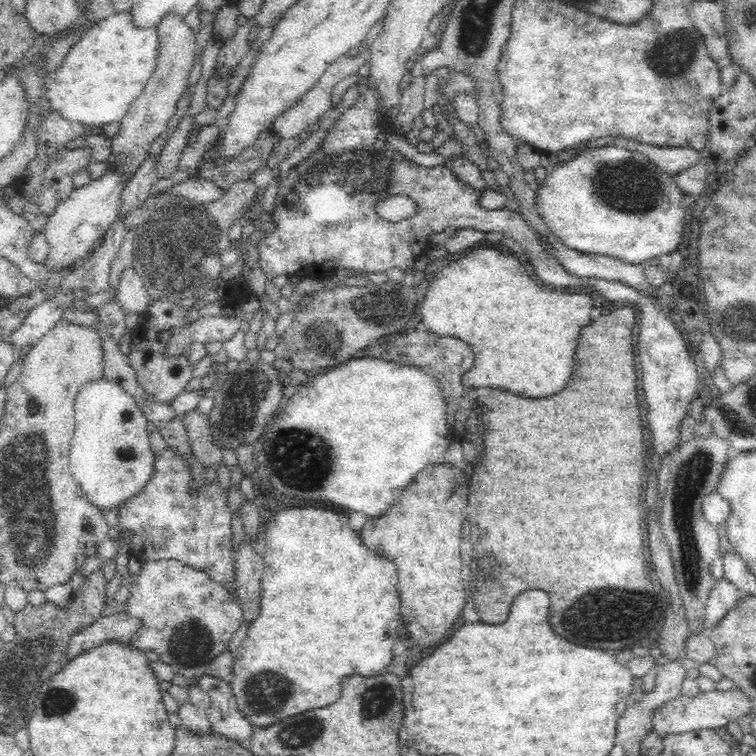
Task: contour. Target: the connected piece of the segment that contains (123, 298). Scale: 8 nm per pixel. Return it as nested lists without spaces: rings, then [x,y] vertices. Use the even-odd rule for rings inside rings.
[[[132,264],[125,267],[120,274],[116,297],[122,309],[138,314],[146,310],[146,306],[151,300],[143,285],[143,280]]]

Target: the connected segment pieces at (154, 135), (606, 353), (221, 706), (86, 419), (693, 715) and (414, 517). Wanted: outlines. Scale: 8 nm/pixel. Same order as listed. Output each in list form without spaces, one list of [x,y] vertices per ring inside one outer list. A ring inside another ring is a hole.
[[[176,11],[161,16],[157,24],[160,48],[155,72],[148,80],[140,97],[131,103],[126,116],[120,120],[120,130],[110,139],[104,166],[107,172],[113,172],[117,176],[117,182],[121,184],[122,190],[148,160],[152,144],[168,128],[170,120],[176,114],[178,102],[187,89],[188,78],[190,78],[197,53],[194,30],[186,24],[184,17],[182,13]]]
[[[621,306],[610,315],[600,316],[597,320],[593,320],[590,326],[586,326],[580,334],[570,382],[560,394],[544,400],[528,400],[506,390],[492,390],[490,396],[484,400],[482,412],[480,412],[480,420],[484,422],[484,454],[478,466],[474,468],[472,486],[468,492],[470,506],[474,508],[474,514],[472,514],[474,526],[470,528],[470,544],[472,544],[472,550],[470,550],[472,598],[470,600],[474,600],[482,622],[502,624],[504,620],[508,620],[508,614],[513,608],[512,604],[515,604],[514,598],[530,588],[546,590],[552,596],[552,614],[550,614],[552,628],[556,628],[556,632],[560,632],[560,636],[568,638],[570,642],[584,644],[590,648],[606,648],[606,650],[630,648],[632,644],[648,636],[648,632],[660,618],[660,610],[662,610],[660,604],[665,605],[665,602],[660,602],[660,596],[656,594],[656,590],[648,580],[648,572],[652,573],[652,570],[646,570],[646,558],[642,552],[644,544],[642,544],[641,526],[644,516],[643,510],[640,514],[640,492],[642,492],[644,468],[648,467],[648,463],[644,464],[646,456],[642,458],[642,454],[646,454],[646,448],[644,448],[644,434],[642,434],[642,408],[640,408],[640,398],[636,394],[638,374],[636,374],[634,338],[632,338],[634,324],[636,324],[636,310]]]
[[[203,676],[199,686],[212,697],[212,706],[207,712],[214,732],[224,740],[250,748],[255,728],[237,711],[229,685]]]
[[[106,377],[80,390],[79,396],[76,396],[74,410],[75,430],[70,448],[72,473],[94,506],[98,508],[122,507],[126,498],[142,490],[154,472],[155,458],[149,447],[147,420],[134,397],[131,397],[119,383],[110,381]]]
[[[716,688],[713,691],[704,692],[702,696],[698,696],[694,700],[680,695],[676,700],[664,706],[660,712],[656,712],[654,732],[664,739],[668,736],[678,736],[697,730],[715,730],[736,720],[740,715],[753,716],[752,699],[742,689],[720,690]]]
[[[438,464],[430,466],[424,472],[420,472],[400,494],[396,506],[380,516],[370,518],[363,526],[361,538],[367,548],[372,548],[378,554],[388,556],[396,568],[398,568],[398,595],[401,603],[400,618],[404,622],[407,631],[410,633],[413,642],[422,648],[438,646],[448,632],[454,628],[454,624],[460,620],[468,590],[462,576],[462,522],[464,522],[464,510],[468,502],[468,484],[466,476],[458,466],[452,464]]]

